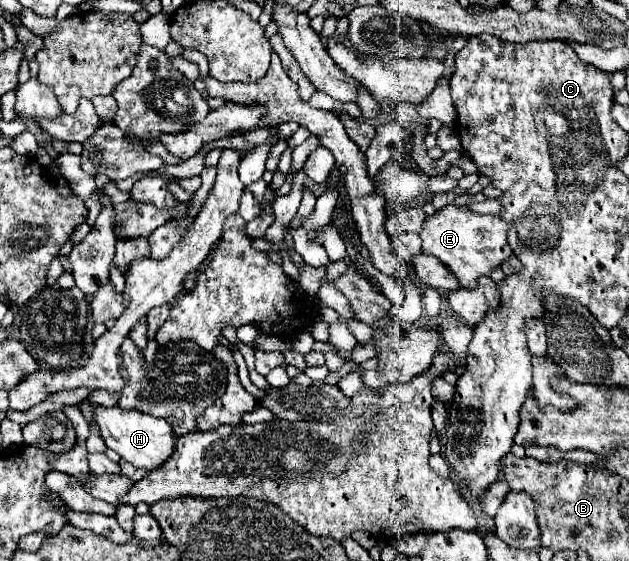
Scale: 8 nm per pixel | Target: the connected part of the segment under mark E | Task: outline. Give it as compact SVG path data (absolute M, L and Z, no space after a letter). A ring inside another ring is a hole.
M450 204L424 220L420 230L422 254L444 260L444 266L452 272L462 288L474 288L478 276L490 276L494 268L510 258L512 250L508 246L506 232L506 222L502 222L498 216L478 214Z

